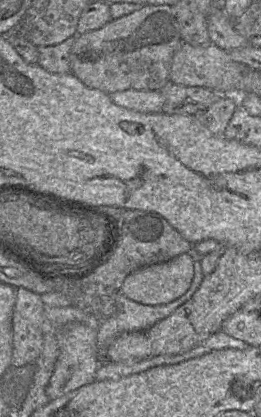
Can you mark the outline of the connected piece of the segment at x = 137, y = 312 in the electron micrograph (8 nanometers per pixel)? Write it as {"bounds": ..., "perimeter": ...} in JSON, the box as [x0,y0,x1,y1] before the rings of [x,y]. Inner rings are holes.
{"bounds":[97,261,203,360],"perimeter":[[[194,261],[194,277],[189,290],[180,298],[161,305],[144,305],[117,291],[114,294],[115,313],[102,319],[98,328],[97,345],[103,360],[105,350],[117,336],[125,332],[149,329],[171,315],[180,305],[192,297],[203,278],[200,261]]]}

